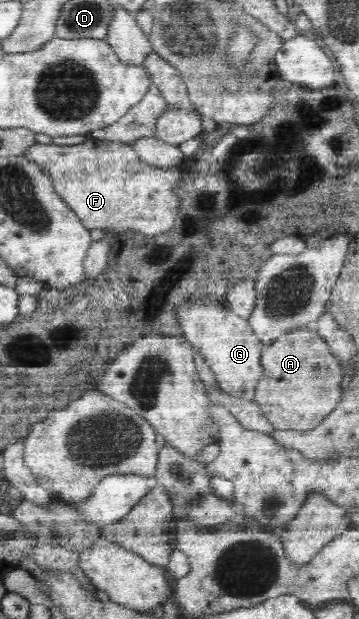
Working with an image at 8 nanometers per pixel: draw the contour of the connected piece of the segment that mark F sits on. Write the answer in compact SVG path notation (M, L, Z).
M94 138L78 145L68 146L36 142L25 151L24 156L48 172L53 179L57 194L69 203L72 211L89 230L107 230L116 236L136 233L153 237L172 229L175 224L180 202L174 191L179 179L178 168L152 167L140 159L132 146Z

